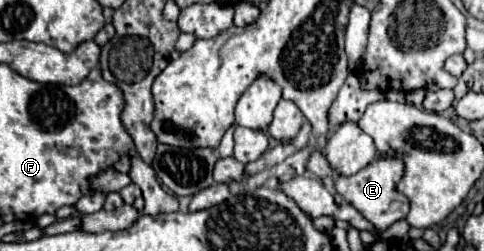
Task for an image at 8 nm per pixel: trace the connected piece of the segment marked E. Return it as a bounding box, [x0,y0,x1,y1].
[334,155,408,231]

